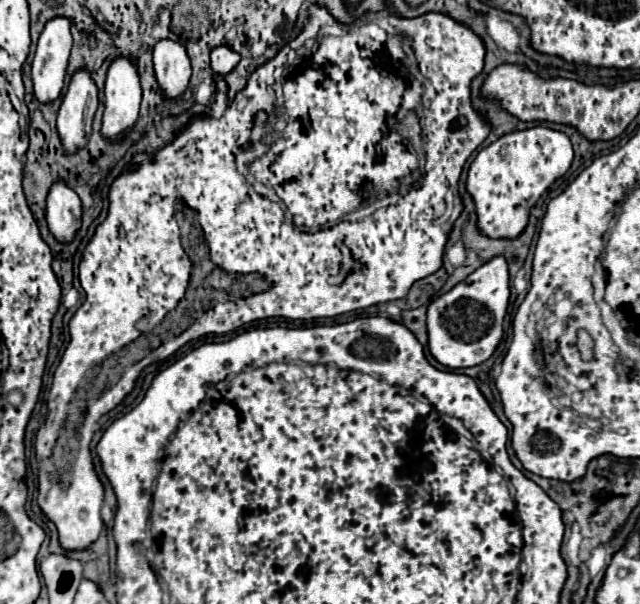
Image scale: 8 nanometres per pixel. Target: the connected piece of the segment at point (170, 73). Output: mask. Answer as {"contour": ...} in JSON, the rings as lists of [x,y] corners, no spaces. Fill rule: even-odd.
{"contour":[[[158,41],[154,47],[154,73],[164,99],[184,95],[190,81],[190,59],[178,41]]]}

